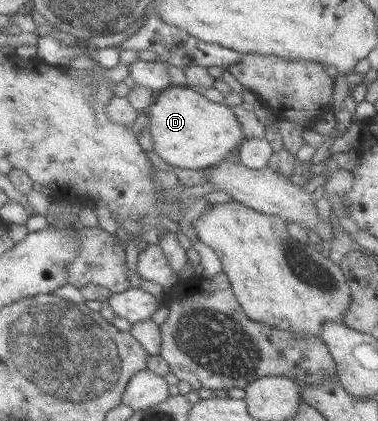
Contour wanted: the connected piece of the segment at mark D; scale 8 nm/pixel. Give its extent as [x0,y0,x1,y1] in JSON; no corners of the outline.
[147,86,246,169]

